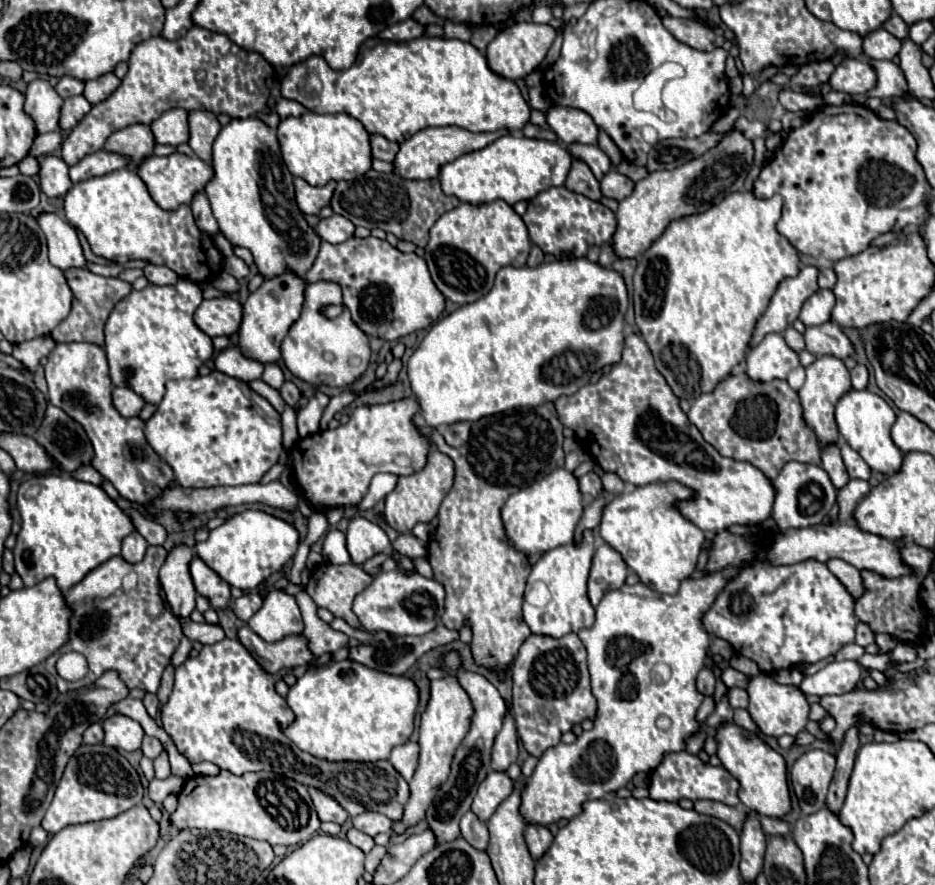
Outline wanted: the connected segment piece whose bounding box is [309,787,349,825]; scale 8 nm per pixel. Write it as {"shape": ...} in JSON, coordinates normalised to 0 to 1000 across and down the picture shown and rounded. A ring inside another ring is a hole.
{"shape":[[[330,889],[330,896],[333,896],[333,903],[337,907],[337,914],[339,914],[339,921],[343,928],[356,928],[363,932],[367,932],[371,928],[371,923],[373,923],[371,916],[358,903],[354,903],[345,894],[333,892],[333,889]]]}

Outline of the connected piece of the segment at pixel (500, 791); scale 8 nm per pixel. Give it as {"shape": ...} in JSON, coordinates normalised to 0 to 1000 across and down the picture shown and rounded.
{"shape":[[[525,871],[519,882],[512,887],[510,898],[506,903],[504,916],[514,925],[514,928],[523,928],[523,923],[527,921],[527,916],[532,916],[532,912],[549,896],[549,882],[544,880],[542,873],[532,873]]]}

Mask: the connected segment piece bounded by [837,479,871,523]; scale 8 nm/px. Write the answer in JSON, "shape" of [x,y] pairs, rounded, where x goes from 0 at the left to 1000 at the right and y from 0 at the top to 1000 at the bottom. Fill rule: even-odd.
{"shape":[[[910,541],[910,544],[906,546],[906,550],[897,555],[895,566],[897,566],[897,573],[899,573],[899,577],[897,577],[897,589],[899,589],[899,591],[902,591],[902,589],[908,589],[908,580],[914,575],[914,571],[917,571],[929,555],[932,555],[929,546],[927,546],[927,544],[919,544],[919,541]]]}

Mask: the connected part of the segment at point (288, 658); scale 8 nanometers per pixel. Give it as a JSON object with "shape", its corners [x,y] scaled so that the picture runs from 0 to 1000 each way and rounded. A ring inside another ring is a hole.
{"shape":[[[266,708],[256,711],[256,724],[262,733],[279,749],[286,760],[296,760],[301,756],[311,756],[335,747],[335,738],[330,736],[330,724],[326,718],[307,718],[301,724],[286,727]]]}

